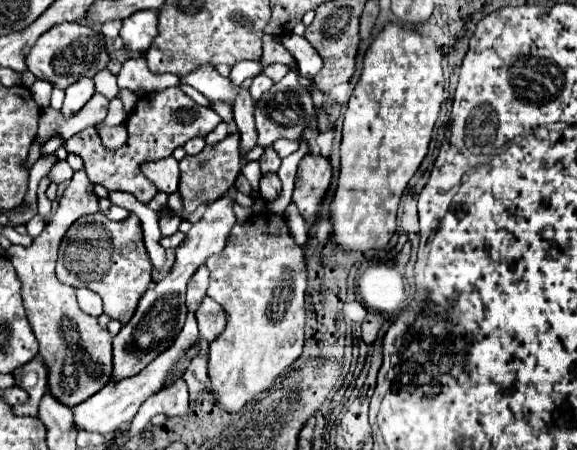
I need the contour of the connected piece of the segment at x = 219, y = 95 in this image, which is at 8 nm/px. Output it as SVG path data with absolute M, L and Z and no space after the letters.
M198 67L190 75L180 77L180 83L194 87L208 101L226 101L232 103L238 87L230 83L230 79L222 77L214 67Z

